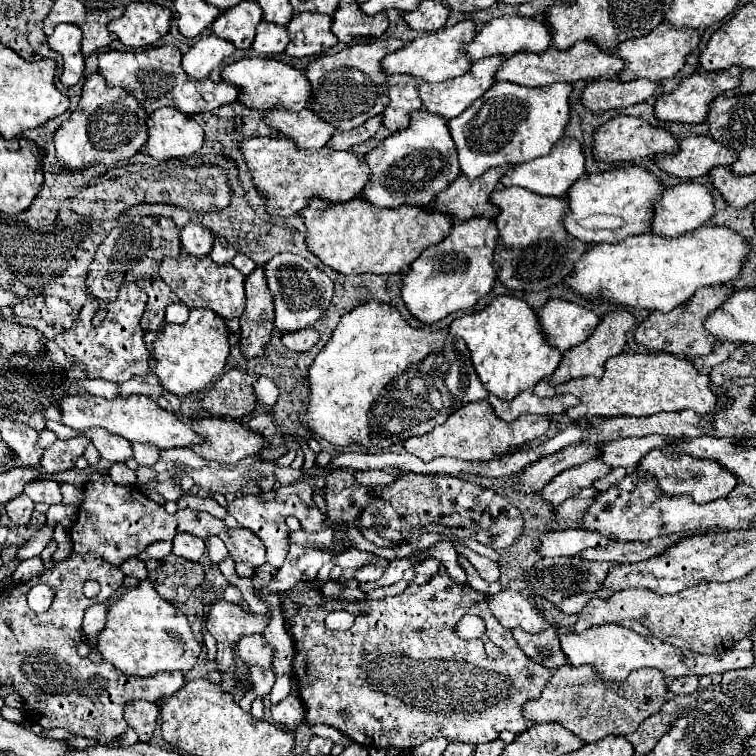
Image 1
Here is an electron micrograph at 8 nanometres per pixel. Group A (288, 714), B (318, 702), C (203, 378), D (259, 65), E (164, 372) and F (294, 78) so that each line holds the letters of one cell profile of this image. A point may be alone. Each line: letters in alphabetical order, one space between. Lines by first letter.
A
B
C E
D F

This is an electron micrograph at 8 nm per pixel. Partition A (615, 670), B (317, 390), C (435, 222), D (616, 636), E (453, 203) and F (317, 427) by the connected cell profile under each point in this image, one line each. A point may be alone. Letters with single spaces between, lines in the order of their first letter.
A D
B F
C
E

